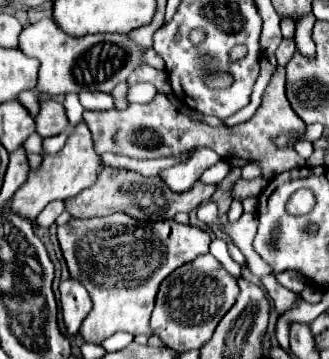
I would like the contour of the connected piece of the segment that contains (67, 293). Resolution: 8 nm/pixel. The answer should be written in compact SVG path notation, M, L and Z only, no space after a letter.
M73 278L61 282L59 294L61 294L61 314L65 328L71 336L75 336L79 332L83 318L91 310L91 298L87 290Z

